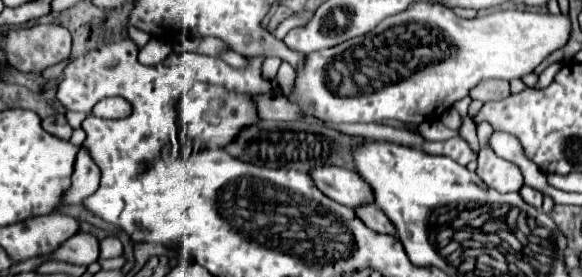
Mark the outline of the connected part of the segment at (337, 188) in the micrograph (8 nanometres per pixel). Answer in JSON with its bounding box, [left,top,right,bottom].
[310,166,374,208]

